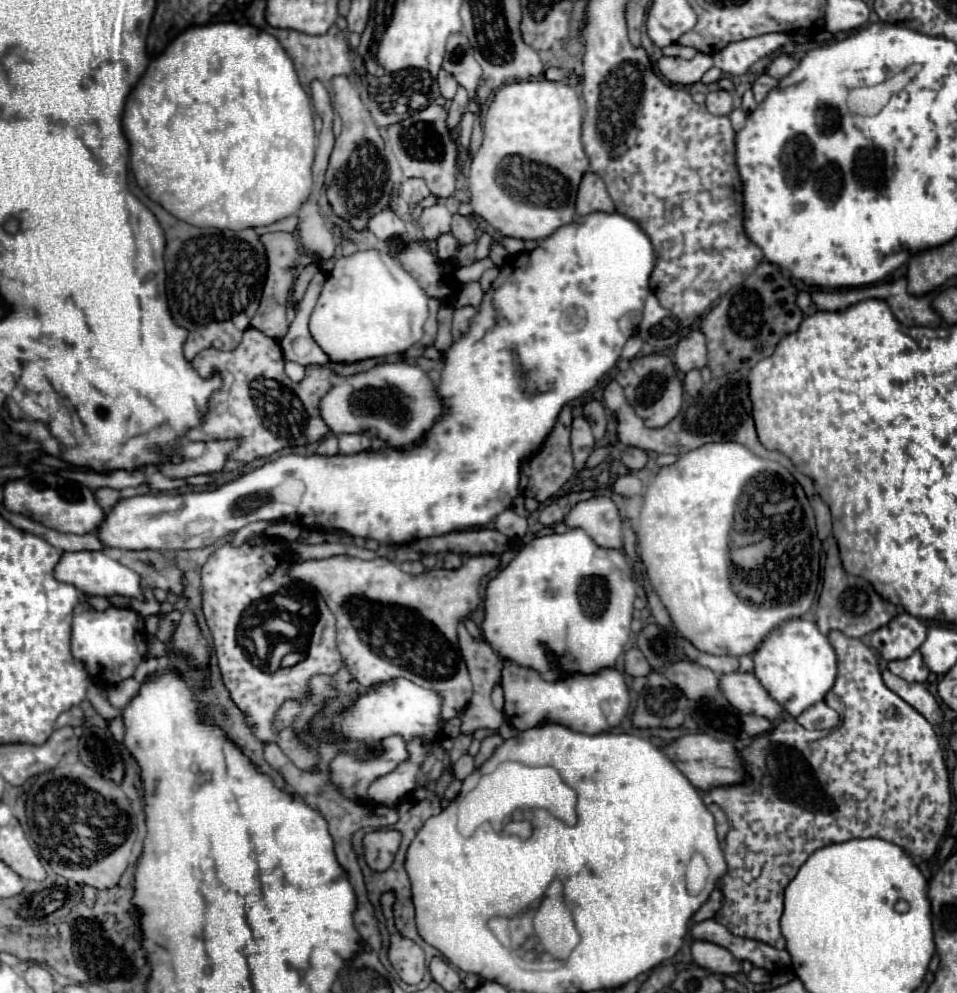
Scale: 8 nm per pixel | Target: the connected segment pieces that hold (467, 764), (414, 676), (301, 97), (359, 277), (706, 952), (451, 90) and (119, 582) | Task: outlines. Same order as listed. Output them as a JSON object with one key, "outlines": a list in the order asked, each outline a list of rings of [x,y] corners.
{"outlines":[[[[468,754],[460,756],[460,758],[452,764],[452,774],[454,774],[454,778],[458,778],[458,780],[464,780],[472,770],[474,770],[474,764],[472,764],[472,756],[468,756]]],[[[486,554],[468,558],[456,570],[433,569],[412,576],[402,572],[398,564],[388,558],[374,558],[366,562],[352,556],[332,556],[324,560],[298,560],[294,562],[290,576],[318,588],[322,594],[324,602],[336,616],[338,648],[346,660],[346,668],[364,690],[370,690],[380,682],[388,682],[390,678],[406,678],[422,688],[438,690],[438,696],[442,698],[442,720],[446,722],[458,716],[472,696],[472,682],[458,648],[458,624],[478,608],[482,600],[482,578],[498,566],[498,556]]],[[[216,22],[204,24],[204,26],[192,26],[184,30],[164,52],[164,56],[150,62],[144,76],[132,90],[126,110],[124,110],[124,134],[130,144],[130,168],[132,174],[142,188],[142,192],[158,202],[164,210],[168,210],[172,216],[200,228],[228,228],[228,230],[244,230],[244,228],[256,228],[256,226],[270,226],[274,222],[280,222],[288,216],[296,216],[302,202],[306,202],[312,194],[312,177],[314,172],[314,160],[316,160],[316,148],[318,148],[318,136],[322,132],[322,120],[315,120],[312,114],[312,104],[309,95],[309,84],[304,86],[300,82],[300,76],[296,76],[294,64],[290,56],[282,50],[280,42],[249,24],[234,22]]],[[[360,250],[336,260],[310,316],[310,334],[334,362],[360,362],[414,346],[412,324],[420,316],[428,316],[428,298],[418,282],[388,254]]],[[[694,942],[692,944],[692,958],[698,966],[712,970],[714,974],[736,974],[738,972],[738,960],[722,946],[712,942]]],[[[440,70],[438,74],[438,84],[440,84],[440,92],[446,100],[452,100],[454,94],[456,94],[456,88],[458,88],[458,82],[452,74],[446,74],[446,70]]],[[[82,550],[82,552],[62,552],[62,558],[54,570],[56,580],[66,582],[76,586],[78,590],[86,594],[96,594],[96,596],[112,596],[112,594],[122,594],[122,596],[132,596],[132,598],[142,598],[142,588],[140,588],[140,576],[120,564],[118,560],[106,556],[102,550]]]]}

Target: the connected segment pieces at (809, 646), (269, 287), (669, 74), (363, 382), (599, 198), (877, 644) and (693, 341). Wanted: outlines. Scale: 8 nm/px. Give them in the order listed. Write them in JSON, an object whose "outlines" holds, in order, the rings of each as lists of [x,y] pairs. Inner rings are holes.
{"outlines":[[[[794,618],[788,622],[788,630],[776,628],[772,630],[762,646],[754,652],[754,668],[756,678],[768,690],[768,694],[778,700],[784,710],[796,718],[808,706],[822,702],[826,692],[834,686],[836,680],[836,654],[830,646],[828,638],[820,634],[818,626],[804,618]]],[[[290,232],[264,234],[262,242],[264,242],[266,252],[268,252],[268,278],[266,278],[266,284],[264,284],[260,308],[258,308],[256,316],[252,318],[250,326],[258,328],[260,332],[264,332],[266,336],[270,336],[274,340],[280,340],[280,338],[284,338],[284,334],[288,330],[286,306],[288,306],[288,296],[290,296],[290,288],[292,288],[292,282],[294,282],[294,272],[296,272],[298,258],[300,258],[300,242]]],[[[696,54],[692,60],[662,56],[656,66],[660,74],[672,84],[694,84],[708,68],[712,68],[712,58],[708,54]]],[[[380,364],[366,374],[352,376],[334,386],[320,402],[324,422],[334,434],[370,434],[392,448],[420,442],[442,418],[442,400],[428,374],[412,364]]],[[[586,172],[582,176],[580,190],[576,196],[576,212],[580,216],[592,214],[592,212],[614,212],[614,204],[606,194],[606,186],[602,178],[598,178],[594,172]]],[[[900,612],[886,626],[882,626],[882,630],[876,630],[870,636],[872,648],[888,662],[908,658],[922,646],[924,640],[926,640],[924,622],[906,612]]],[[[692,330],[684,336],[674,352],[674,362],[680,372],[706,366],[706,336],[700,330]]]]}

